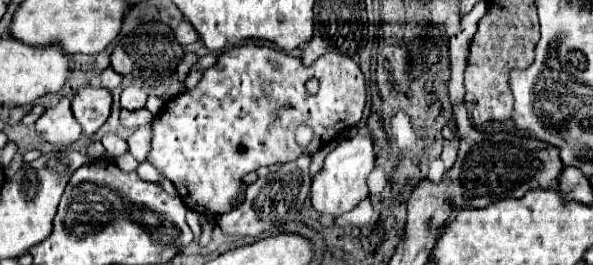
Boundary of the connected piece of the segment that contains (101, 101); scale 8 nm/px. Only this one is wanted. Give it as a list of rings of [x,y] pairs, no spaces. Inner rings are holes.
[[[84,86],[76,92],[72,100],[72,112],[78,124],[82,126],[82,132],[90,138],[96,134],[96,130],[108,120],[112,108],[112,94],[106,88],[94,88]]]

